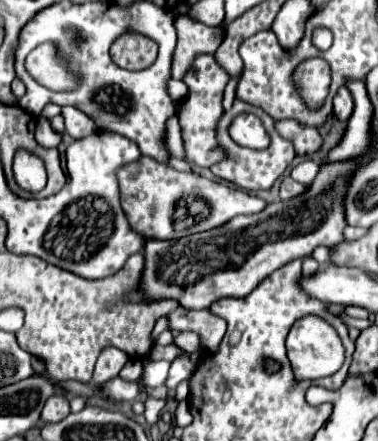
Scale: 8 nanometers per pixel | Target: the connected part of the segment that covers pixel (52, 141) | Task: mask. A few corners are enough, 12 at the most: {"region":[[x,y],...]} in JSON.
{"region":[[40,117],[36,141],[46,149],[60,143],[60,135],[50,121]]}

